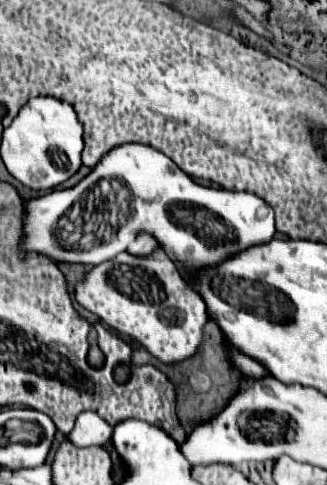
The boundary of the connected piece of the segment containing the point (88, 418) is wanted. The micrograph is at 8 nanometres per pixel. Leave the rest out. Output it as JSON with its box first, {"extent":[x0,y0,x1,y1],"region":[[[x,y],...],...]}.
{"extent":[70,411,114,447],"region":[[[82,411],[70,433],[70,441],[76,447],[106,445],[106,443],[112,443],[112,433],[114,433],[114,427],[108,425],[98,413]]]}

